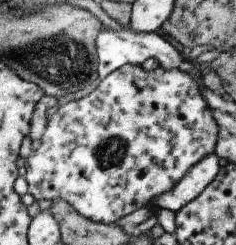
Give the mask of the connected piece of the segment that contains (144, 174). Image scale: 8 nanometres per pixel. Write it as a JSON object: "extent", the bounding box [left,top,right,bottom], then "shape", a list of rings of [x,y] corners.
{"extent":[24,64,218,224],"shape":[[[127,64],[113,71],[99,83],[99,87],[82,99],[72,101],[63,105],[49,117],[45,132],[42,136],[41,146],[31,153],[28,159],[27,171],[24,178],[28,183],[28,192],[35,200],[40,199],[64,199],[73,209],[91,221],[113,224],[124,215],[129,215],[141,207],[154,207],[150,201],[161,195],[161,192],[169,191],[175,183],[181,181],[187,170],[198,164],[203,157],[214,152],[218,138],[218,125],[213,119],[211,110],[203,99],[201,90],[203,85],[199,84],[193,76],[181,70],[163,70],[159,67],[152,72],[146,72],[141,66]]]}

